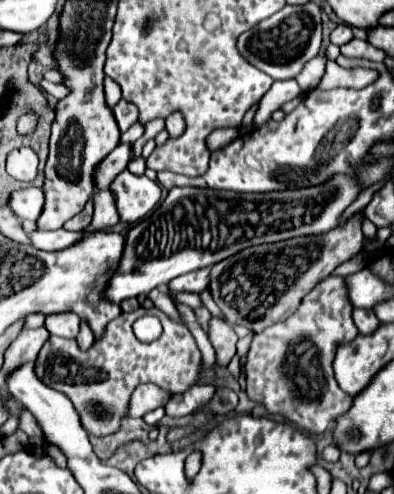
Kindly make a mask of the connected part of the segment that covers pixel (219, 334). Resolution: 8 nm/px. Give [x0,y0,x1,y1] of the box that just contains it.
[209,317,237,365]

